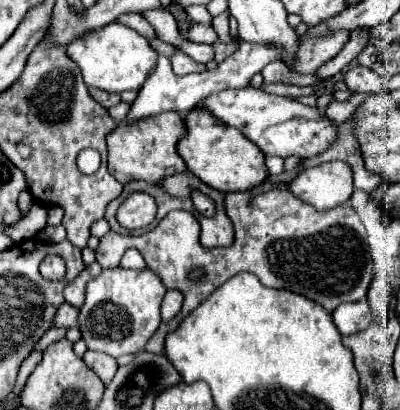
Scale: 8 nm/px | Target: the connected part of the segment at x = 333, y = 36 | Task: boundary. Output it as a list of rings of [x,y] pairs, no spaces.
[[[330,33],[328,37],[304,37],[300,49],[296,53],[296,71],[300,73],[314,73],[322,63],[332,59],[344,43],[348,41],[350,33]]]

